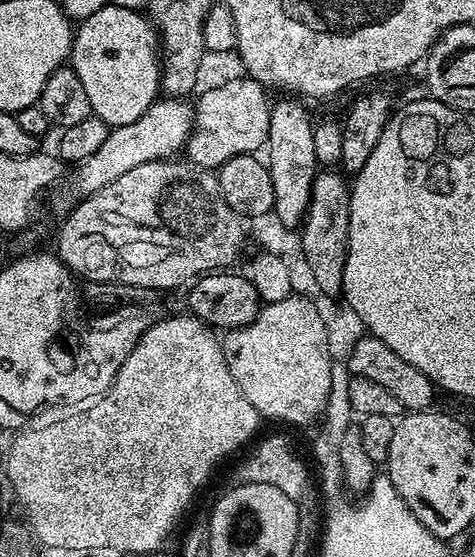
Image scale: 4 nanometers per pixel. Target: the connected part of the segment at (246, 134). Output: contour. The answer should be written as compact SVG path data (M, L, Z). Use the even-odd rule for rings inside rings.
M239 76L206 90L194 101L194 124L186 146L187 160L193 165L216 171L238 155L255 154L267 146L272 114L269 94L253 77Z

